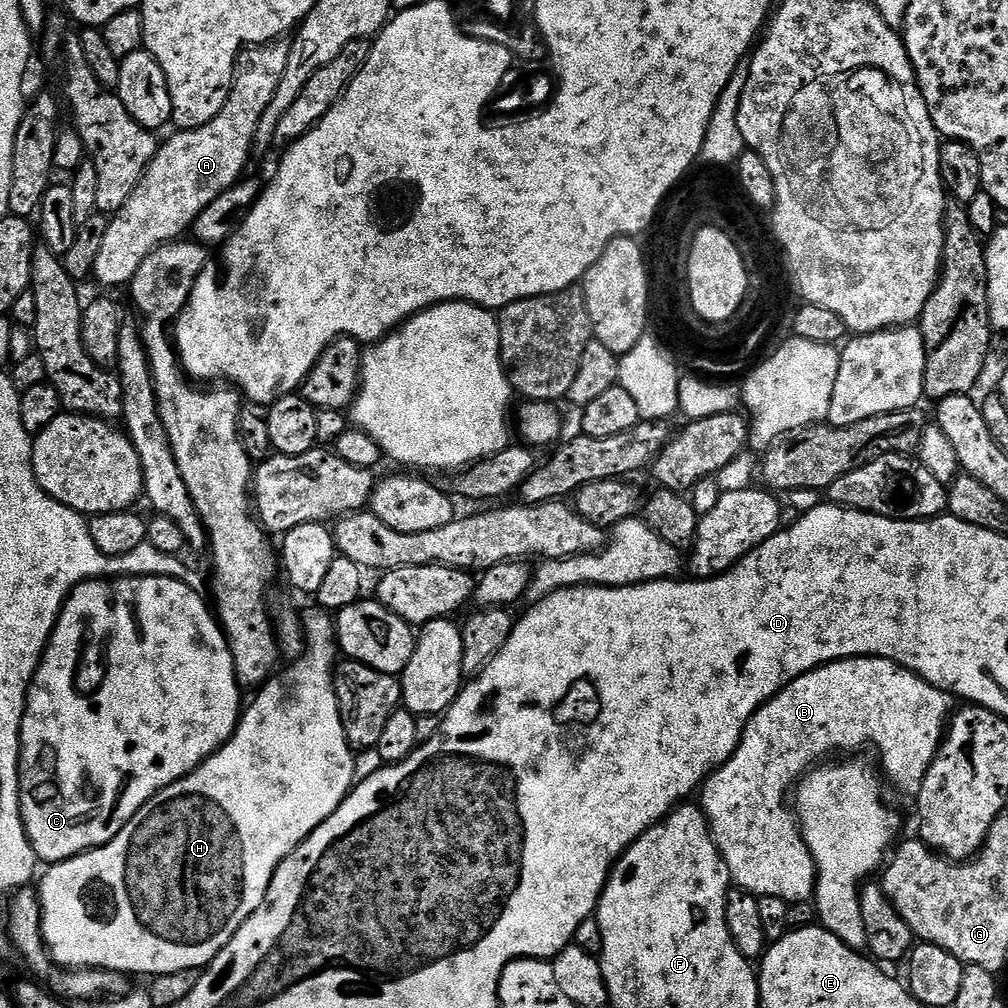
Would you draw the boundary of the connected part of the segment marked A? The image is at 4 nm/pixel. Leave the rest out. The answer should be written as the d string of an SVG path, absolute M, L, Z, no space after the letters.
M281 38L269 44L248 46L236 58L236 77L222 110L210 122L177 131L157 147L154 158L134 194L108 221L102 251L94 262L92 276L108 288L131 285L138 266L163 244L171 244L195 224L198 214L226 190L240 183L248 155L253 155L256 131L290 58L290 43Z

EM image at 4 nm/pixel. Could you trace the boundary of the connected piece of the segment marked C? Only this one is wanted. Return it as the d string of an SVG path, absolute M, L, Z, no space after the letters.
M117 576L82 582L70 593L60 611L44 656L28 688L28 705L20 723L20 813L24 829L37 861L51 866L63 860L73 860L91 848L100 848L112 839L154 798L163 788L188 776L198 765L209 760L222 745L228 743L236 732L242 715L240 695L242 689L236 678L236 667L232 651L228 648L228 637L220 627L213 609L204 605L201 593L186 586L180 580L165 576Z

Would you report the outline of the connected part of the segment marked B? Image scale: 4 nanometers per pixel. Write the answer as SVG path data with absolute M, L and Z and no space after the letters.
M855 656L849 660L835 660L832 664L824 664L820 668L815 668L798 678L794 678L794 682L786 685L776 697L766 701L752 715L750 722L746 726L746 730L742 734L742 738L738 742L738 750L734 750L732 757L717 772L712 773L704 781L698 792L698 797L700 796L700 800L698 799L699 807L704 810L704 816L708 820L708 829L712 832L712 837L718 846L721 858L726 862L731 883L735 887L741 888L744 892L752 893L757 898L761 896L773 896L774 898L782 898L788 904L809 903L816 895L816 863L806 846L804 833L800 831L800 825L794 815L793 809L790 807L790 793L793 791L794 785L809 770L817 767L821 762L827 761L831 757L828 756L831 752L856 754L859 753L856 752L859 748L864 748L867 744L873 744L880 751L881 765L879 764L879 767L882 769L887 783L889 780L904 796L909 796L909 798L919 796L922 790L922 782L926 778L926 770L930 770L930 766L934 762L934 758L938 754L938 750L946 735L946 725L950 720L948 707L952 703L954 703L954 700L949 693L944 692L941 688L935 688L930 682L923 680L916 672L906 670L902 665L895 664L893 660L883 660L877 656Z

